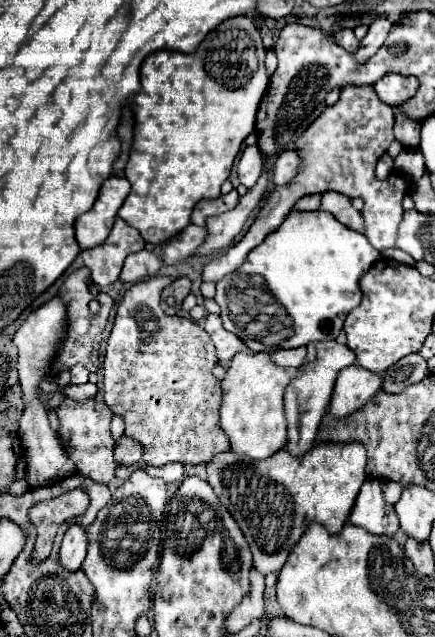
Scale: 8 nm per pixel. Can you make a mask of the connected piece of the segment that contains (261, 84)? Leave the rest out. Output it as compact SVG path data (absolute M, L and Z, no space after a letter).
M234 16L216 28L216 40L208 38L208 56L160 50L144 60L140 68L142 88L132 98L134 142L124 168L132 192L120 206L118 216L140 230L148 244L164 244L190 224L190 214L202 198L220 196L220 186L230 176L240 144L254 130L256 110L268 88L264 56L266 48L252 18Z

